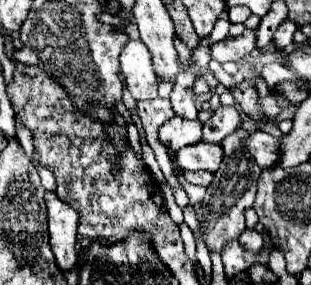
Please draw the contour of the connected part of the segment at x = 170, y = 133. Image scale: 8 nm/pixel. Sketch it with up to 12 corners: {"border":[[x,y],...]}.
{"border":[[173,116],[159,128],[159,140],[179,150],[201,140],[201,122]]}

